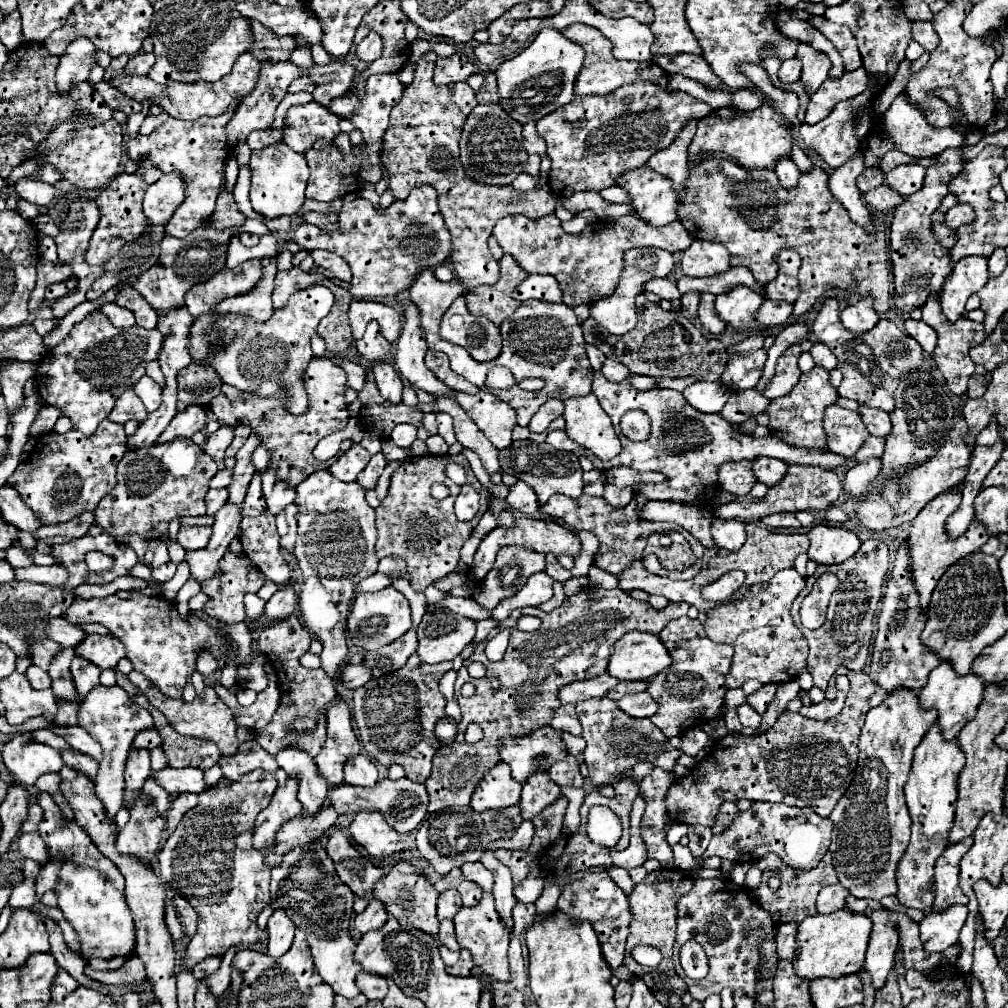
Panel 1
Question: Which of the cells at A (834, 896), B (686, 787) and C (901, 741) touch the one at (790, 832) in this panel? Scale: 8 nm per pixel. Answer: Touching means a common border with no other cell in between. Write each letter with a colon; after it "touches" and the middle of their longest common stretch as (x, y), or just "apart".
A: apart
B: touches (793, 805)
C: touches (831, 833)

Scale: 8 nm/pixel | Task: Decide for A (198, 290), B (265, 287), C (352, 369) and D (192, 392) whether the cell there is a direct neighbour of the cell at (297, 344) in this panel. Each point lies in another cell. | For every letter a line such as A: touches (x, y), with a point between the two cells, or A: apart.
A: touches (203, 314)
B: touches (245, 316)
C: apart
D: touches (218, 375)

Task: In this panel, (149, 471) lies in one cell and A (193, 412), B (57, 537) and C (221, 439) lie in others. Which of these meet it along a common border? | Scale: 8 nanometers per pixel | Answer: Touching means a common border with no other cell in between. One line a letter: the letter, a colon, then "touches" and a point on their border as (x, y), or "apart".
A: touches (173, 439)
B: touches (94, 516)
C: touches (207, 453)

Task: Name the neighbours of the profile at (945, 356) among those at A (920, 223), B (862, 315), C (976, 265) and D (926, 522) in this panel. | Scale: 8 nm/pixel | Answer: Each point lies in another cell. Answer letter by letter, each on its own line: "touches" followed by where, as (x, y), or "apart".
A: touches (928, 296)
B: apart
C: touches (945, 315)
D: apart

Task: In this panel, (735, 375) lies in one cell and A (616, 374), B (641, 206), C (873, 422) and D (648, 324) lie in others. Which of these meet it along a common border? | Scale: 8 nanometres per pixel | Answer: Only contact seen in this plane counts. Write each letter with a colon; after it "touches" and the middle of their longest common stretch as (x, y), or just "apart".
A: apart
B: apart
C: apart
D: touches (725, 367)

